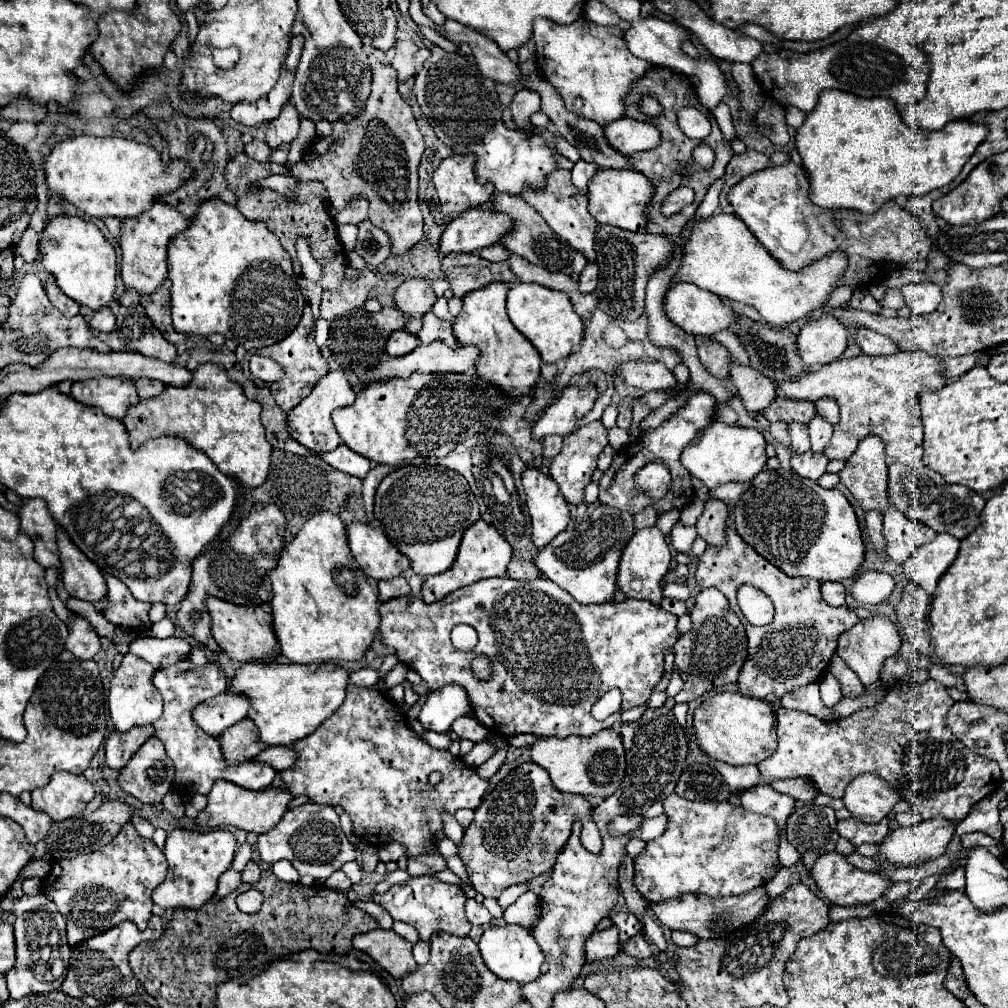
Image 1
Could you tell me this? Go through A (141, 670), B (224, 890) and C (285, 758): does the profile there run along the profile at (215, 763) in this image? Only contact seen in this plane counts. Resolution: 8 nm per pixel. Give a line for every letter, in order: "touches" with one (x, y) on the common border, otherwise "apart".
A: touches (160, 695)
B: apart
C: touches (265, 763)

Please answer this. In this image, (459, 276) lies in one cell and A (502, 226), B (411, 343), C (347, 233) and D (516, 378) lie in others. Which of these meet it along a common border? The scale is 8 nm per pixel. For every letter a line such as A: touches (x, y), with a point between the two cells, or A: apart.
A: touches (461, 252)
B: apart
C: apart
D: touches (485, 285)

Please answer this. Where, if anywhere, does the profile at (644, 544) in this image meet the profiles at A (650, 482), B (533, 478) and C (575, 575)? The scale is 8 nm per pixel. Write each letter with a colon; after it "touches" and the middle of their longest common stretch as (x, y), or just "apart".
A: apart
B: apart
C: touches (620, 559)

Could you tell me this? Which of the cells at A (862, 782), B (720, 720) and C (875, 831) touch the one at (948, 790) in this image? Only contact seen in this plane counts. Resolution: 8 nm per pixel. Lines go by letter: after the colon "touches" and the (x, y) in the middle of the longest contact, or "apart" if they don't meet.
A: touches (876, 775)
B: touches (777, 739)
C: apart

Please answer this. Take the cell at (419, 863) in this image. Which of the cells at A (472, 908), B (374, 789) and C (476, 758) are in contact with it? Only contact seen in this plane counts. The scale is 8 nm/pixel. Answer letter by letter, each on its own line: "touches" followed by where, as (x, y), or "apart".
A: apart
B: touches (417, 855)
C: apart

